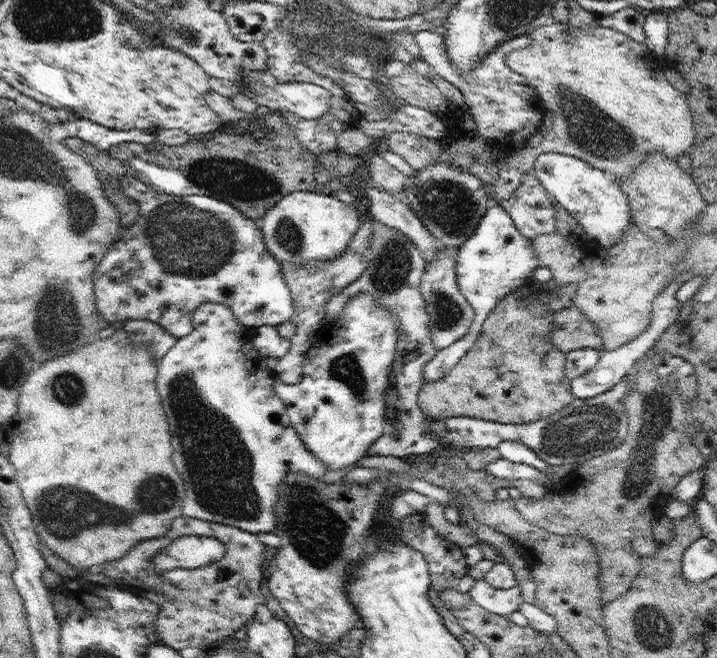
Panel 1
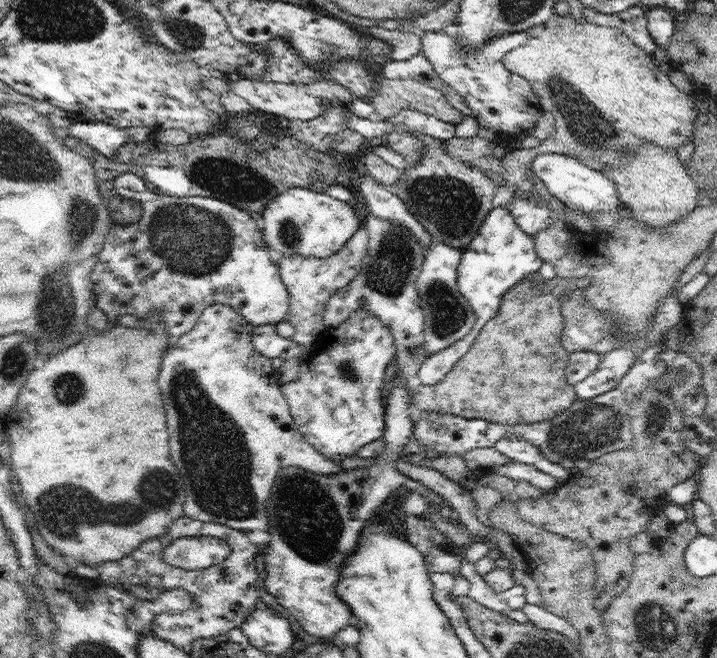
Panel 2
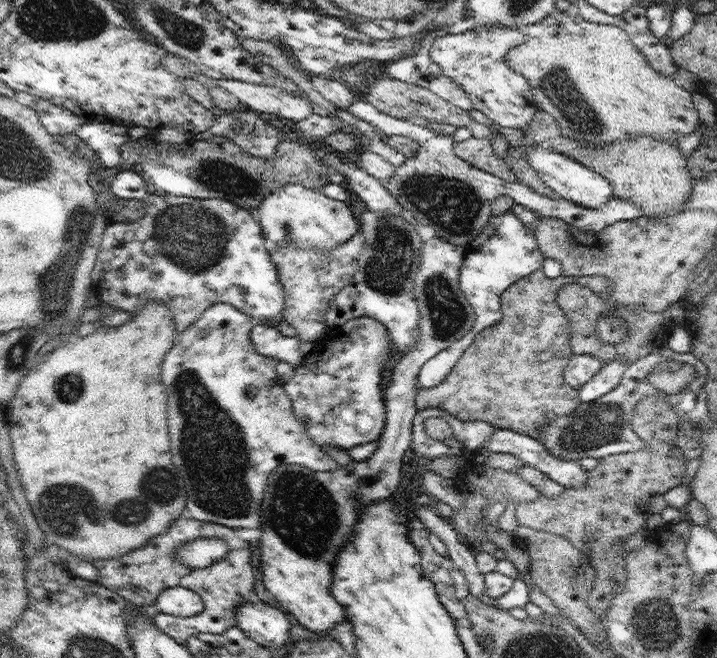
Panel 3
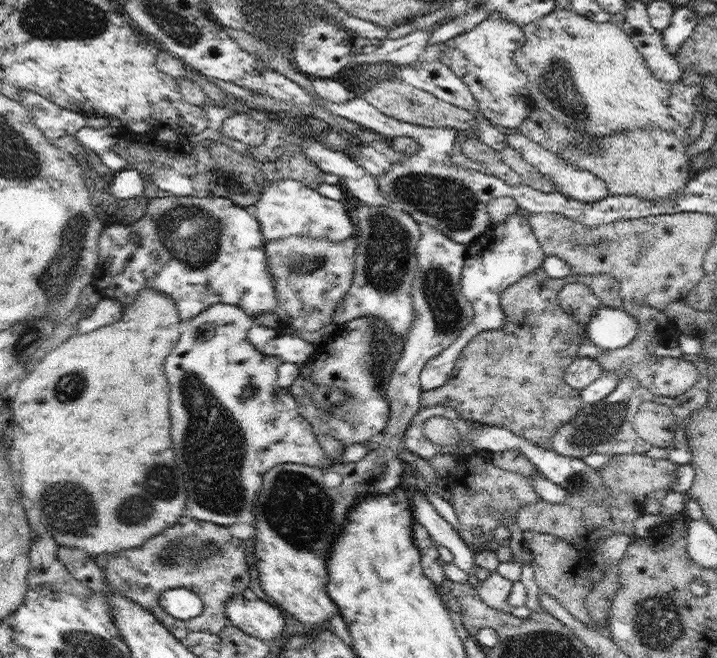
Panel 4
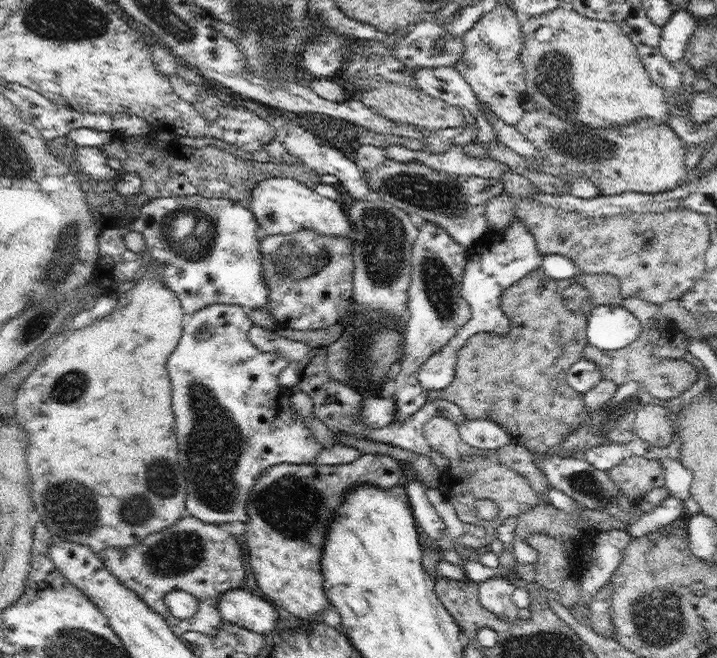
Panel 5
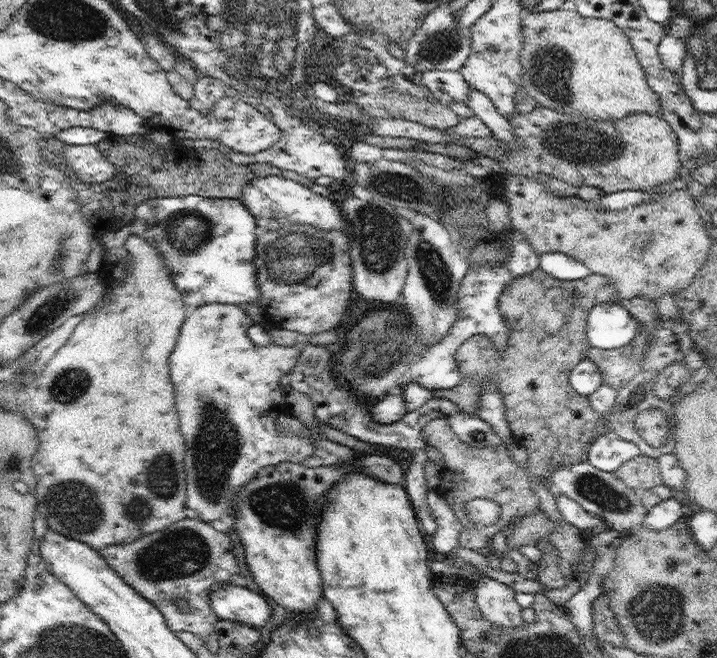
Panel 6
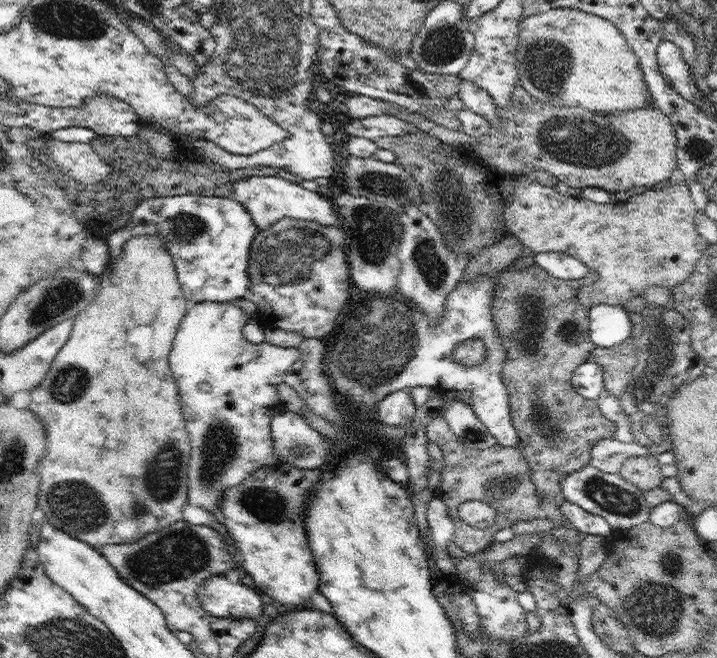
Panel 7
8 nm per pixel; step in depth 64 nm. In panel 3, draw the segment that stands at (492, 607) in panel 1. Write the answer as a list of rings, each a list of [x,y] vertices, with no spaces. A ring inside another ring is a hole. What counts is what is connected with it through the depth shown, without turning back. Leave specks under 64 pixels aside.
[[[422,503],[419,506],[419,509],[416,510],[417,517],[428,527],[429,532],[434,533],[442,542],[446,545],[448,550],[448,557],[451,560],[453,566],[458,568],[466,577],[466,580],[469,582],[469,593],[477,596],[479,599],[488,602],[488,604],[493,605],[502,610],[512,610],[512,608],[524,608],[526,603],[529,601],[529,587],[524,583],[523,579],[517,577],[514,580],[514,584],[509,588],[509,591],[502,596],[497,598],[497,600],[489,600],[483,596],[485,580],[483,574],[478,570],[477,562],[475,561],[475,551],[472,550],[472,545],[470,543],[463,543],[462,536],[459,533],[459,530],[455,527],[452,527],[454,524],[451,521],[447,521],[442,516],[438,514],[437,511],[434,511],[430,505]]]

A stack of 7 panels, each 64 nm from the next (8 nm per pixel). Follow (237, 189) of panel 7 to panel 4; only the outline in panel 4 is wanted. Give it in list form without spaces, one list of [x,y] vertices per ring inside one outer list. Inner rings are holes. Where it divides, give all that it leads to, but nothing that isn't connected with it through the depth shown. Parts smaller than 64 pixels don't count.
[[[278,180],[265,186],[254,206],[266,242],[288,236],[305,236],[337,243],[356,234],[356,223],[348,215],[344,200],[322,196],[315,189],[297,180]]]

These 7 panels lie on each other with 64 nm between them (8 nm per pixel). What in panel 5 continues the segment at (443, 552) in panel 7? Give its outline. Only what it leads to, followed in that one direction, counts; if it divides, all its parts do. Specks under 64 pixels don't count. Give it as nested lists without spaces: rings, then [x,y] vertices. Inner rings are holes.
[[[427,488],[426,497],[436,509],[436,513],[444,521],[444,532],[434,543],[439,552],[453,550],[453,542],[462,534],[465,534],[465,523],[460,520],[455,512],[453,504],[445,497],[439,489]]]

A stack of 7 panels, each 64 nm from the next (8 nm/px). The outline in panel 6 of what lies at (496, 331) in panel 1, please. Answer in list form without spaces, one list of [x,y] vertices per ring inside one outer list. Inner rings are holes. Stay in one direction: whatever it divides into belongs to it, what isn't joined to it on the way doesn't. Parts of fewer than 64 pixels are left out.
[[[538,267],[531,274],[525,274],[524,276],[514,278],[514,280],[510,280],[510,282],[506,284],[506,288],[504,288],[504,290],[501,292],[498,301],[498,309],[500,310],[500,314],[503,316],[503,320],[506,322],[506,327],[510,329],[510,336],[508,338],[509,348],[506,349],[504,353],[499,353],[497,348],[490,343],[490,339],[488,339],[488,337],[484,337],[484,335],[478,334],[468,338],[468,340],[466,340],[466,342],[459,347],[457,353],[455,354],[456,362],[458,363],[461,373],[463,374],[463,376],[461,376],[463,380],[461,380],[461,383],[454,388],[442,391],[434,391],[432,398],[447,399],[454,404],[454,406],[458,406],[458,410],[464,412],[464,414],[478,414],[478,412],[480,412],[480,398],[482,398],[479,384],[482,381],[496,381],[499,384],[499,391],[502,393],[502,400],[504,400],[504,412],[506,412],[513,435],[515,436],[516,440],[519,441],[527,450],[527,470],[536,478],[541,478],[541,480],[548,482],[550,489],[553,490],[552,484],[550,484],[551,472],[553,472],[555,468],[559,468],[561,464],[574,464],[575,462],[586,461],[593,440],[595,440],[597,436],[600,437],[601,434],[607,435],[607,428],[603,423],[604,416],[592,410],[590,402],[588,402],[588,397],[578,394],[578,392],[572,388],[569,381],[569,376],[571,370],[577,364],[580,364],[580,362],[587,358],[588,349],[591,347],[587,338],[588,313],[590,313],[590,310],[592,310],[595,305],[616,303],[620,303],[620,299],[618,299],[618,295],[616,295],[616,286],[612,285],[612,283],[610,283],[610,281],[608,281],[608,279],[606,279],[606,277],[603,275],[598,275],[593,272],[588,277],[580,280],[557,280],[556,278],[545,274],[542,271],[542,268]]]

